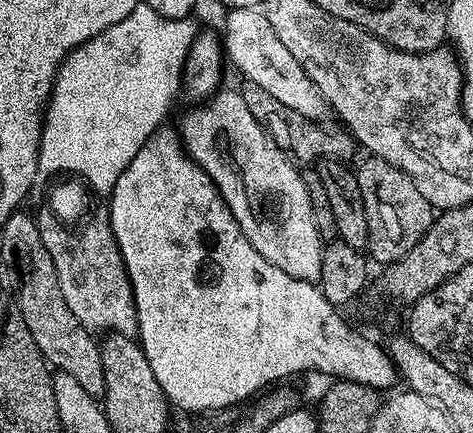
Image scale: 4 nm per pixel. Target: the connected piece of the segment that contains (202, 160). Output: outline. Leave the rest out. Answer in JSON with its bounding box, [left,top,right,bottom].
[181,89,324,284]

